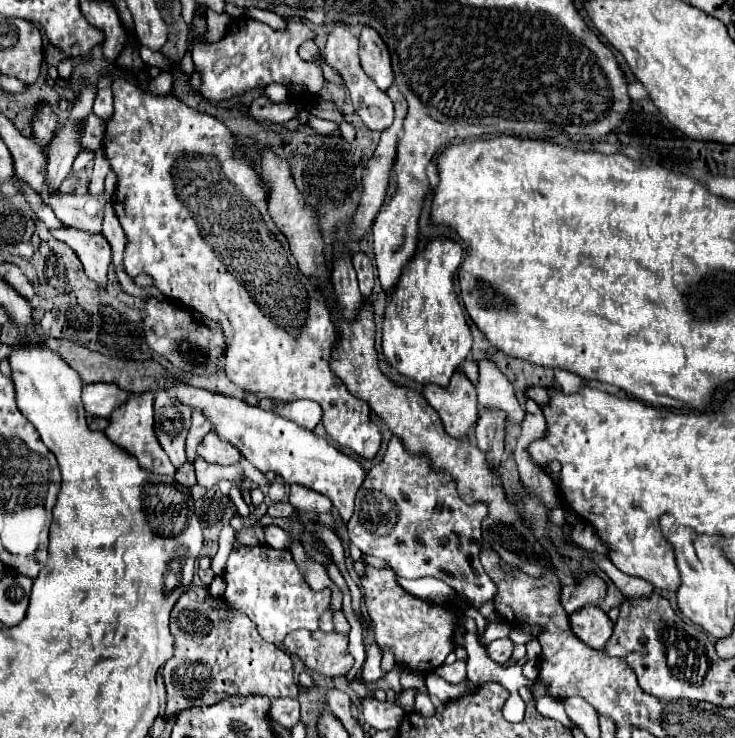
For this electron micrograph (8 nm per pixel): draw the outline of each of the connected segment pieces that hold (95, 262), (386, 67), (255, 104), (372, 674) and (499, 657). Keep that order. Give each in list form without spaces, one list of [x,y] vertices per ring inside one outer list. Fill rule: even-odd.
[[[72,226],[50,228],[50,234],[56,240],[68,244],[78,254],[88,278],[92,278],[100,286],[106,284],[106,268],[112,260],[112,254],[110,254],[110,244],[102,234],[88,234]]]
[[[364,26],[360,32],[360,66],[380,90],[388,90],[388,86],[394,82],[388,48],[378,32],[370,26]]]
[[[260,94],[258,98],[252,100],[250,114],[254,120],[270,120],[270,122],[282,124],[282,122],[288,122],[290,118],[296,116],[296,106],[272,102],[266,94]]]
[[[368,630],[368,634],[364,634],[364,646],[366,646],[366,664],[364,664],[364,680],[370,680],[370,682],[378,682],[386,676],[386,672],[380,668],[380,650],[374,642],[374,634],[372,630]]]
[[[504,638],[504,640],[494,640],[486,646],[486,652],[488,652],[488,658],[492,658],[494,662],[498,664],[504,664],[510,660],[510,654],[512,654],[512,648],[514,648],[514,642],[510,638]]]

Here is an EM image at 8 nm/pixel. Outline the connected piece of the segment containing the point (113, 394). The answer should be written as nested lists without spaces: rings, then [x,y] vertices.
[[[108,382],[86,384],[82,390],[82,402],[86,412],[90,416],[100,416],[100,418],[108,418],[110,412],[118,404],[122,404],[122,400],[126,400],[126,396],[128,396],[126,390]]]

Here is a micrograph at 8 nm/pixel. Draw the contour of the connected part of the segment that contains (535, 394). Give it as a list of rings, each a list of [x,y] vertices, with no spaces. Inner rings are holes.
[[[530,388],[530,392],[528,392],[528,398],[536,400],[536,404],[540,404],[540,406],[546,406],[546,404],[550,404],[550,392],[548,392],[546,388]]]

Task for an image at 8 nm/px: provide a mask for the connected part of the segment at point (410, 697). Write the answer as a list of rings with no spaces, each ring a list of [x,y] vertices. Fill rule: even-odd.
[[[410,688],[410,690],[404,690],[402,694],[400,694],[400,698],[398,698],[398,706],[402,706],[406,712],[410,712],[412,710],[412,704],[414,704],[414,698],[416,698],[416,694],[418,694],[418,690],[416,688]]]

